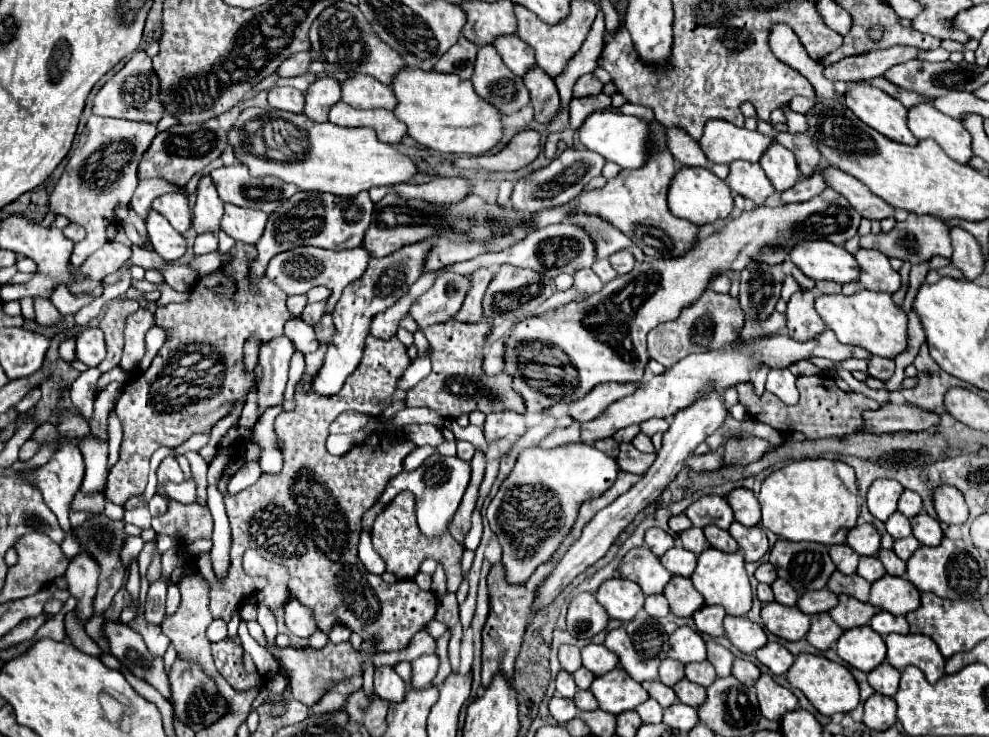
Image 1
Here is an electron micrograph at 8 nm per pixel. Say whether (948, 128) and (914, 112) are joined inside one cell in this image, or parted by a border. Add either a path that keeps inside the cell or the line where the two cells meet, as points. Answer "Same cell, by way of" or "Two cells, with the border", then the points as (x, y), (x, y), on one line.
Same cell, by way of (927, 125)

